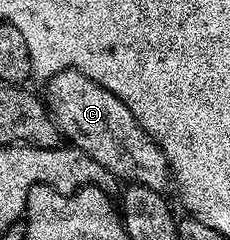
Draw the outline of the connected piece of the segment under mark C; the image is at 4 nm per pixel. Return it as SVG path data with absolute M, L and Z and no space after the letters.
M69 70L57 73L49 80L46 87L45 102L51 117L55 121L55 126L59 128L62 138L70 146L79 147L85 153L89 153L89 157L93 157L93 161L97 161L97 165L105 165L105 169L109 169L109 173L113 173L116 180L122 181L124 184L140 183L162 193L168 190L166 187L169 187L171 167L167 164L165 153L156 145L153 137L149 137L149 133L145 133L145 129L141 129L137 117L133 117L133 113L129 113L125 101L121 101L113 93L109 93L107 87L97 85L89 77L85 77L81 71Z

